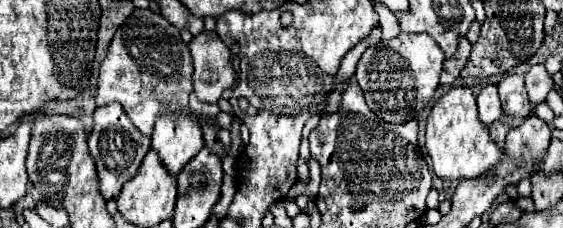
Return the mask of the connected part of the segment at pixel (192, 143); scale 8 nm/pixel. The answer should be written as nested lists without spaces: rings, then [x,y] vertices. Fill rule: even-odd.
[[[188,113],[160,115],[152,133],[152,147],[158,151],[166,169],[178,175],[184,163],[204,147],[198,119]]]

